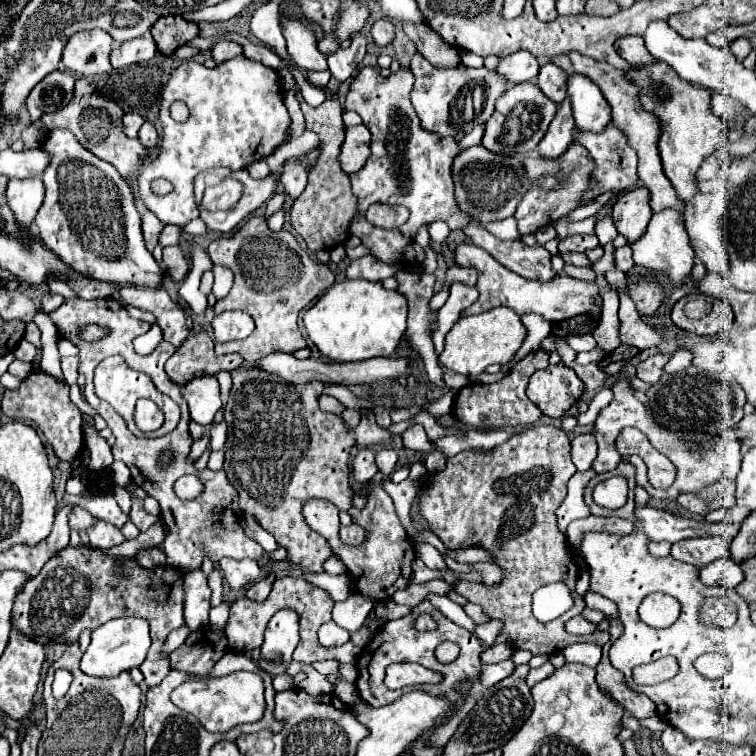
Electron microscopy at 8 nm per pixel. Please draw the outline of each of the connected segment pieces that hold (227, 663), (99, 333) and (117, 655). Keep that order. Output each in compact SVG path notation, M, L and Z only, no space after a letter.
M230 650L230 652L226 652L226 654L218 660L218 664L212 668L212 672L210 672L209 675L211 677L222 677L232 674L232 672L238 672L238 670L248 670L248 672L256 672L256 674L262 672L262 670L258 668L258 664L256 664L250 656Z
M84 326L84 328L80 328L80 338L82 338L82 340L86 340L86 342L94 342L94 340L104 338L107 332L108 329L103 326Z
M130 616L130 618L110 620L92 632L92 642L80 660L80 670L88 676L112 678L116 674L120 674L122 670L130 670L134 666L140 666L146 658L148 646L150 646L148 622L144 622L144 618Z

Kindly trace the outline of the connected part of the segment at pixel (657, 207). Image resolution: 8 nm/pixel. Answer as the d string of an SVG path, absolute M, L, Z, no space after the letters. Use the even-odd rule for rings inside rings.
M570 52L568 56L572 60L572 66L574 66L574 72L576 74L584 74L584 76L588 76L590 80L594 80L598 84L598 88L602 90L604 98L608 100L608 104L612 108L612 122L620 130L626 132L630 146L638 152L638 176L640 176L642 184L650 192L652 212L662 212L666 208L674 208L674 210L678 210L684 216L684 202L678 200L678 196L674 194L674 186L670 186L670 180L666 178L666 174L662 170L662 160L658 156L658 138L660 138L660 132L662 132L660 122L658 122L658 118L654 114L642 110L642 104L638 102L638 86L634 86L624 76L622 70L616 70L616 68L612 68L606 62L600 62L600 60L582 56L578 52Z

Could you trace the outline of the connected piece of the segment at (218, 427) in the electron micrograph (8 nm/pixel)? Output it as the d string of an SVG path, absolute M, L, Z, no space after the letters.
M222 420L220 424L214 424L210 428L210 448L212 450L220 450L226 442L226 422Z

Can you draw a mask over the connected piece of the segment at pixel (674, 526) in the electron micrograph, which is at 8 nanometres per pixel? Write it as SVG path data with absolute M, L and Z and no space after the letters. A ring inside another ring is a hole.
M640 506L634 510L634 526L636 532L646 534L648 540L670 542L670 544L686 538L698 538L698 536L724 536L732 540L740 528L738 524L724 524L724 528L720 530L720 524L682 518L650 506Z

